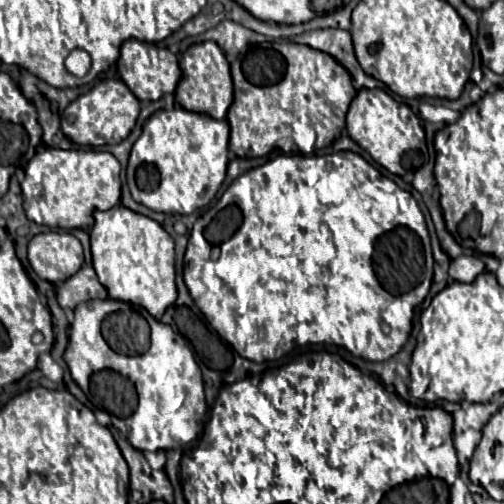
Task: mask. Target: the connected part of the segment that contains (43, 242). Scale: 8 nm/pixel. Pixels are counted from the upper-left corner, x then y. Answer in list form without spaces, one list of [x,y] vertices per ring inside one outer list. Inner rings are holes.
[[[39,233],[29,241],[29,265],[41,279],[61,283],[81,269],[81,243],[71,233]]]

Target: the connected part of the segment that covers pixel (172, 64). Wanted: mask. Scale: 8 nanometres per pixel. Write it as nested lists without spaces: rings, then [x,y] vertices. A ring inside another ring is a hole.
[[[129,39],[121,45],[117,71],[123,83],[141,101],[157,101],[161,95],[173,93],[182,76],[177,57],[167,47],[161,47],[155,43],[143,43],[137,39]]]

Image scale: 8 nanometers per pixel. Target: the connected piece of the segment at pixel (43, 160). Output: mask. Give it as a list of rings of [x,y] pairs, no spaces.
[[[53,149],[39,151],[25,169],[21,183],[25,199],[25,215],[37,225],[51,229],[83,229],[93,227],[93,211],[107,211],[119,203],[121,197],[121,165],[107,151],[83,151],[83,149]]]

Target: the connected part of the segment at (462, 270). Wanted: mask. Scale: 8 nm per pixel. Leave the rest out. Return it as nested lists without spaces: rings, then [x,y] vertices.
[[[457,257],[450,262],[448,273],[455,281],[471,283],[479,273],[485,271],[485,263],[479,257]]]

